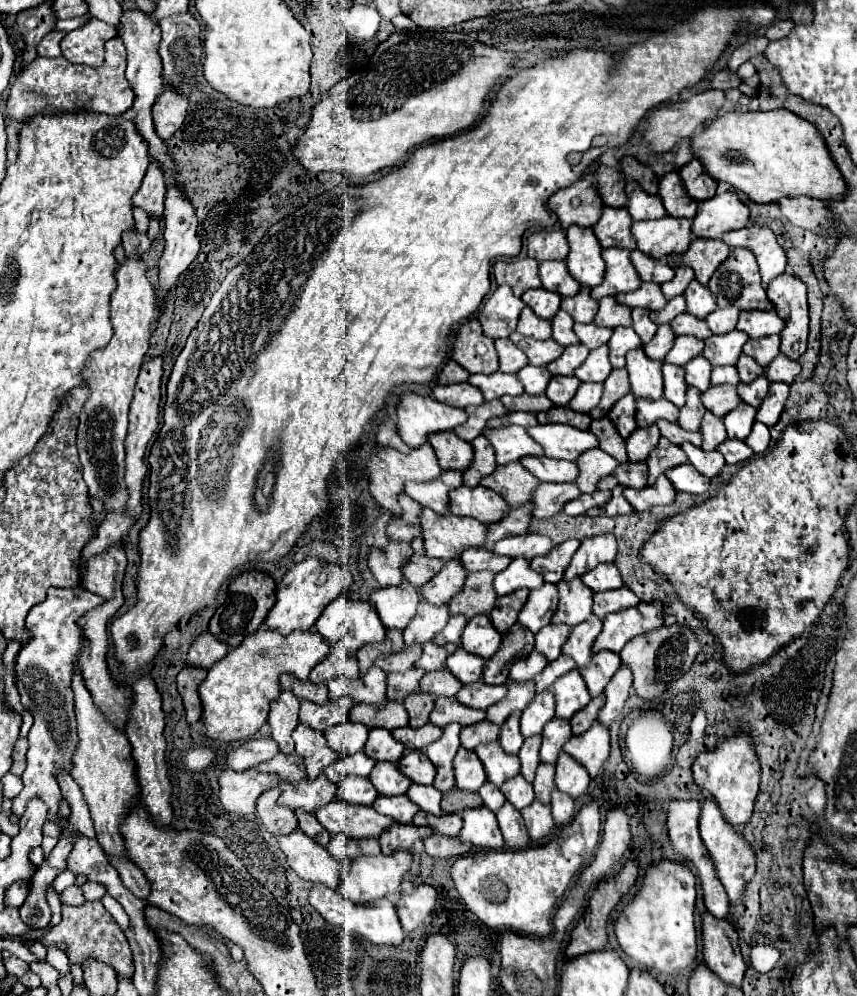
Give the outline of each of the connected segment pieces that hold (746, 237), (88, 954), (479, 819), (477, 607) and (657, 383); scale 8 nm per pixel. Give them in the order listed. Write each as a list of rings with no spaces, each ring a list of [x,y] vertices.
[[[747,226],[747,228],[735,230],[735,232],[723,234],[721,240],[725,244],[729,244],[731,248],[741,246],[741,248],[751,250],[757,258],[759,272],[761,272],[761,278],[765,284],[785,272],[787,256],[783,252],[783,248],[779,246],[775,234],[769,228]]]
[[[101,900],[95,902],[85,902],[79,908],[73,906],[63,906],[63,918],[57,926],[53,926],[47,936],[41,938],[41,944],[45,946],[57,946],[59,942],[65,942],[69,946],[69,962],[71,964],[81,964],[87,958],[103,960],[109,966],[115,968],[117,976],[131,976],[133,974],[133,958],[131,958],[131,948],[127,944],[127,938],[119,924],[113,920],[113,916],[103,908]]]
[[[481,806],[479,810],[463,810],[461,816],[463,816],[463,830],[459,838],[463,842],[471,842],[473,846],[489,850],[503,848],[503,836],[497,826],[497,818],[487,806]]]
[[[479,572],[479,574],[467,574],[467,580],[463,584],[463,590],[457,594],[455,600],[449,602],[449,612],[463,614],[465,618],[473,618],[477,614],[489,614],[495,604],[495,588],[493,588],[495,574]]]
[[[635,348],[627,354],[627,370],[631,380],[631,392],[641,398],[663,396],[663,362],[655,362],[645,356],[643,348]]]

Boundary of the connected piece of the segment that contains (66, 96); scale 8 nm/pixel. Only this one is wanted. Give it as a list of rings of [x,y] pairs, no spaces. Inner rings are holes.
[[[119,36],[111,38],[105,44],[105,62],[99,68],[79,66],[67,62],[63,56],[59,58],[43,58],[37,56],[31,64],[27,64],[17,80],[11,86],[11,94],[7,100],[7,112],[11,120],[23,124],[27,116],[33,116],[39,110],[95,110],[101,114],[123,114],[133,106],[133,90],[129,80],[125,78],[127,54],[123,40]]]

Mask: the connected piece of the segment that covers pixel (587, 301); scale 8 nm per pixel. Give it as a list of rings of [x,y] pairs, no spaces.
[[[581,286],[579,294],[561,300],[561,310],[571,314],[571,318],[575,322],[593,322],[597,310],[599,310],[599,302],[593,300],[589,292],[591,292],[589,286]]]

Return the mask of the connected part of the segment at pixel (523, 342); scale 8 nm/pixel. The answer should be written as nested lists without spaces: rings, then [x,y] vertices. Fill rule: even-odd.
[[[513,332],[509,338],[513,340],[515,346],[519,346],[527,354],[529,364],[533,364],[533,366],[547,366],[549,362],[559,358],[563,354],[563,350],[565,350],[553,338],[541,342],[541,340],[535,340],[535,338],[527,338],[527,336],[519,334],[519,332]]]

